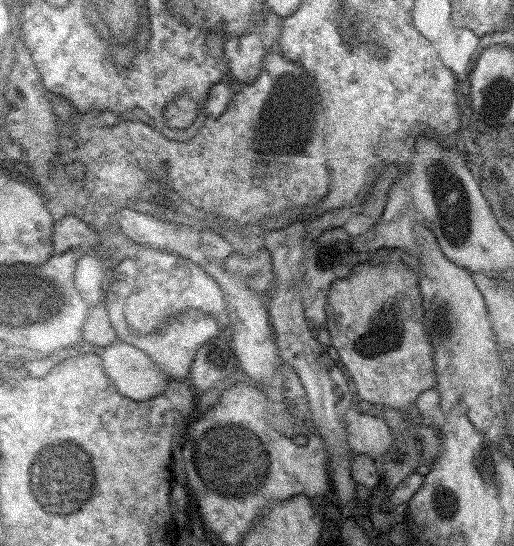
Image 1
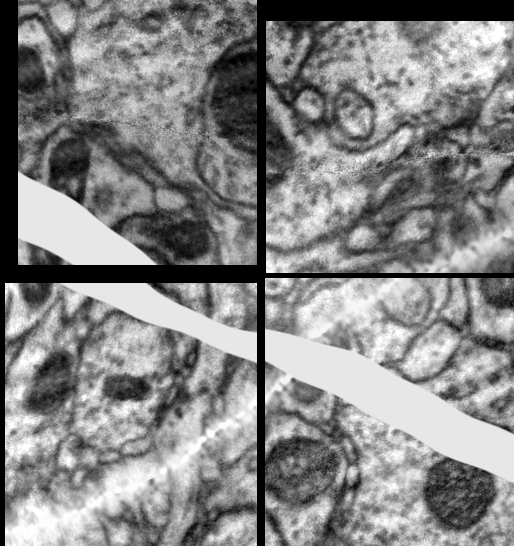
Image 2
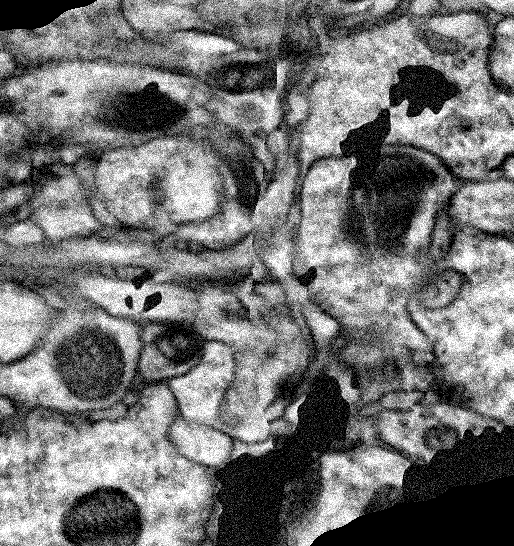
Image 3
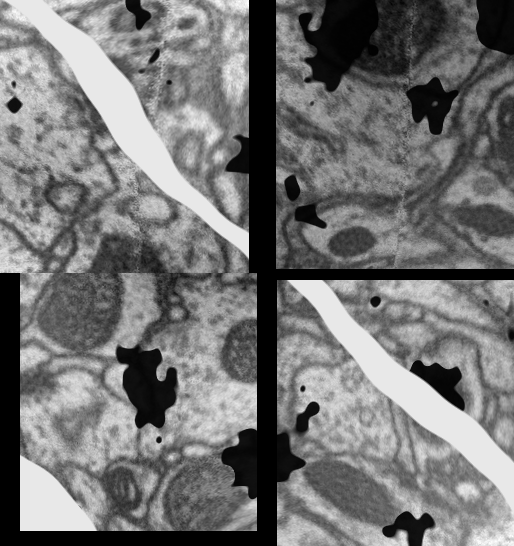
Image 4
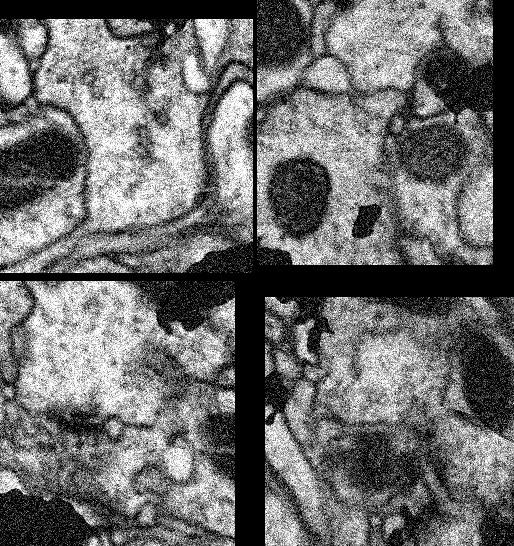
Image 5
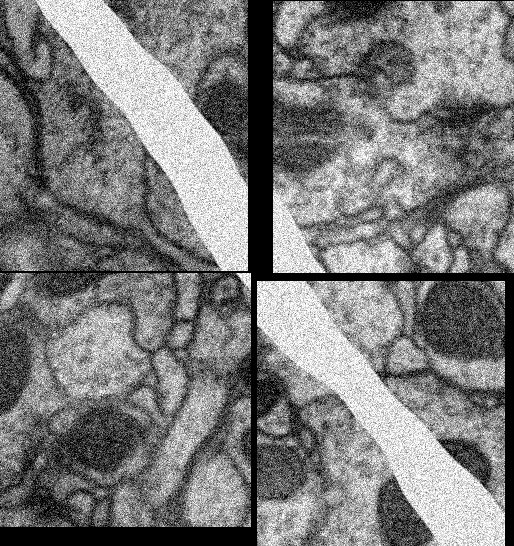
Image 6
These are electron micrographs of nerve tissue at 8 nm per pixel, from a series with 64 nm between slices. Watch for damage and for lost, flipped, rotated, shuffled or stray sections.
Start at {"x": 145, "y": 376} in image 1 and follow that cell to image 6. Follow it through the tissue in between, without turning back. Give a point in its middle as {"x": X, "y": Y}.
{"x": 405, "y": 358}

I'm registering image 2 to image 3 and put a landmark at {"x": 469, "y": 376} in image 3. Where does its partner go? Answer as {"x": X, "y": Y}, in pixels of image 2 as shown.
{"x": 448, "y": 99}

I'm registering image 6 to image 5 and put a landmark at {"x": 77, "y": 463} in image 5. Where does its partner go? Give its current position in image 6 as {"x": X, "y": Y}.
{"x": 461, "y": 154}

